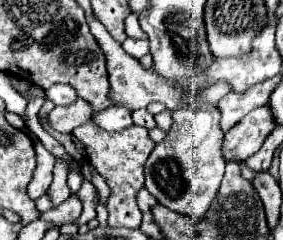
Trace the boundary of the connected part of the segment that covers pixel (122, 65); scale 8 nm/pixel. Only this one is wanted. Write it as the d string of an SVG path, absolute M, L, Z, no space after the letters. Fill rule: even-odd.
M88 18L88 24L90 24L90 30L94 34L94 38L98 40L100 48L104 50L106 54L106 62L108 62L108 74L110 74L110 100L112 100L114 106L126 107L130 111L134 111L141 108L146 108L150 102L164 102L166 108L172 112L180 100L180 92L174 92L174 88L170 88L170 84L166 84L166 80L162 80L162 76L158 76L154 70L144 70L140 66L140 62L136 62L132 56L128 56L120 42L116 42L108 30L98 22L98 20L90 20Z

